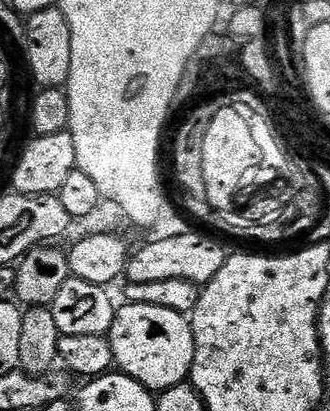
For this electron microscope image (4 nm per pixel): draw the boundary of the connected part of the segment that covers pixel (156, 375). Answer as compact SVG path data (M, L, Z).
M124 303L120 307L115 324L109 333L118 371L141 382L152 393L162 394L166 388L184 383L195 365L195 329L192 321L177 310L165 310L165 306L145 306L144 304Z

